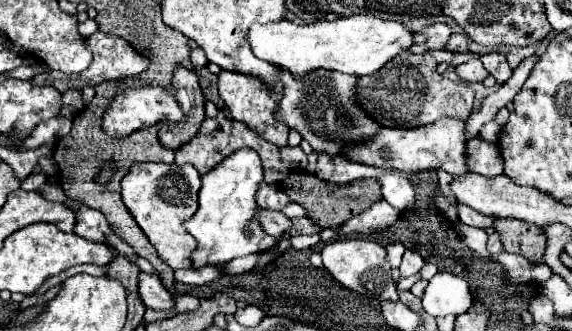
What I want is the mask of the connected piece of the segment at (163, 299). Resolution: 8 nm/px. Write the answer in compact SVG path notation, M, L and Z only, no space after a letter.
M140 274L140 286L138 286L140 298L142 302L152 308L152 310L164 310L164 312L174 312L174 298L170 296L170 292L162 286L162 282L158 280L158 276Z

